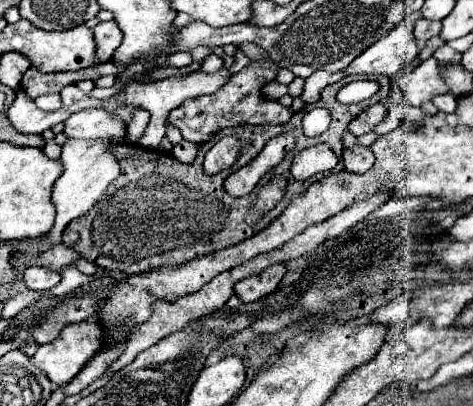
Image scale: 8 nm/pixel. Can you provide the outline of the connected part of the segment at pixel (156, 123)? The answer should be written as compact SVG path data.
M221 67L221 69L215 71L215 73L195 71L195 73L189 73L189 75L167 77L167 79L153 81L153 83L143 83L143 85L133 83L131 89L127 89L127 93L123 95L123 101L127 101L129 105L139 105L139 107L143 107L145 111L149 111L150 114L149 124L143 133L143 137L139 139L139 145L151 151L156 150L162 138L165 136L165 121L167 121L167 115L169 115L171 109L179 107L179 105L181 105L185 99L189 99L189 97L201 97L201 95L215 93L215 91L221 89L229 79L231 79L229 69L227 69L227 67Z

